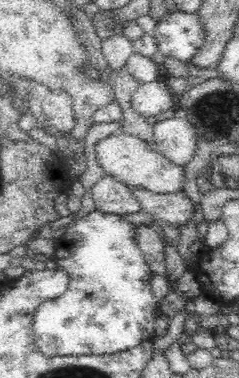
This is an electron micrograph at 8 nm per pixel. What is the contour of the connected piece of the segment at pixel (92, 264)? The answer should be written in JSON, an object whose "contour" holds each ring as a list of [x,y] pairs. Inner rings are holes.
{"contour":[[[94,210],[70,222],[64,235],[56,240],[53,259],[70,275],[70,281],[64,295],[42,303],[35,311],[34,341],[46,357],[122,353],[155,337],[154,321],[159,310],[150,285],[153,271],[138,247],[134,226],[119,215]]]}

